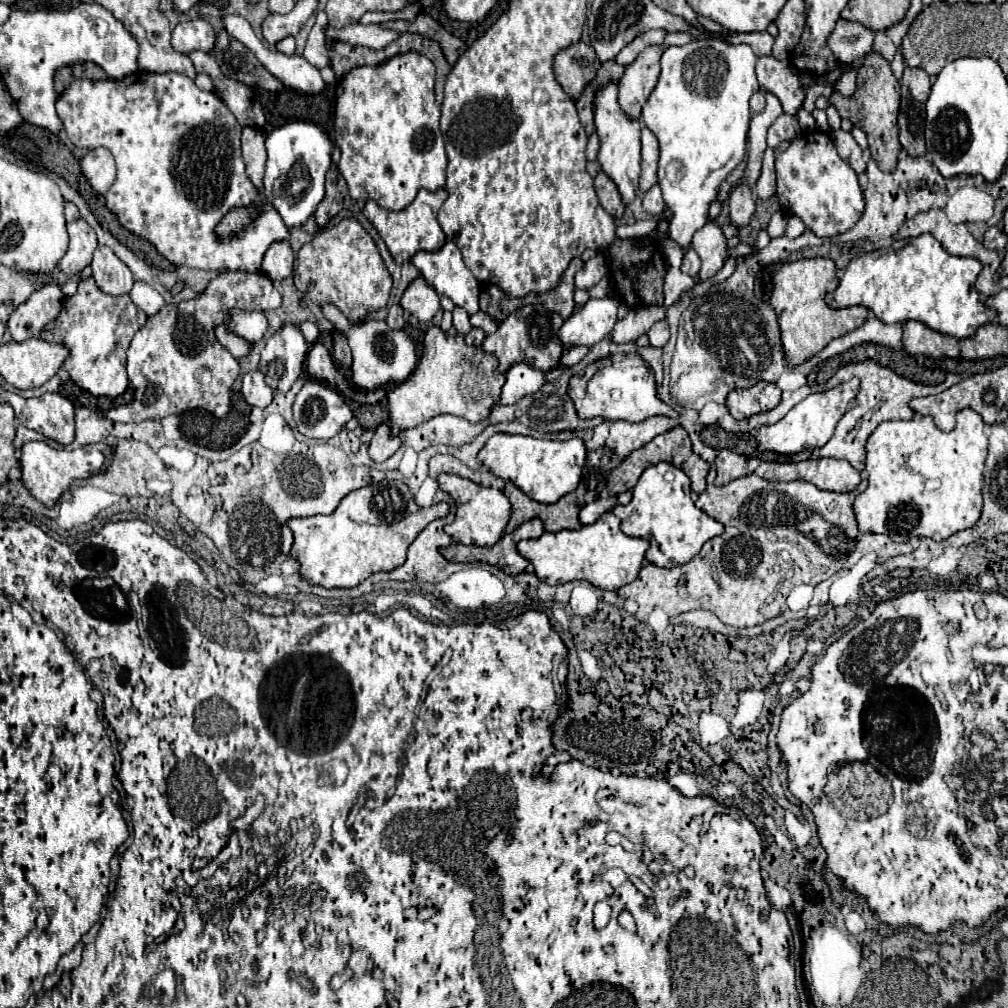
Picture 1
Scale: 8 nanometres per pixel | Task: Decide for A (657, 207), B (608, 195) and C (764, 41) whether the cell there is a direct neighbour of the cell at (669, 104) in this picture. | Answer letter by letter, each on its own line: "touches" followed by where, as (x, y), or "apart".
A: touches (662, 194)
B: apart
C: touches (741, 43)

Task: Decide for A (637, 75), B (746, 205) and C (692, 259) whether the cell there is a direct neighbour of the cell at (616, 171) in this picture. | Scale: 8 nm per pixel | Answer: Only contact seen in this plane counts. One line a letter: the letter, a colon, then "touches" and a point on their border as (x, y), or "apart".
A: touches (621, 106)
B: apart
C: apart

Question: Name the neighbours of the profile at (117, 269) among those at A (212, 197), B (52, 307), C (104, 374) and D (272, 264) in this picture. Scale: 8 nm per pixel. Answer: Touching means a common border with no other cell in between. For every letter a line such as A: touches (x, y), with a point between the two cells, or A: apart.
A: apart
B: apart
C: touches (102, 290)
D: apart

